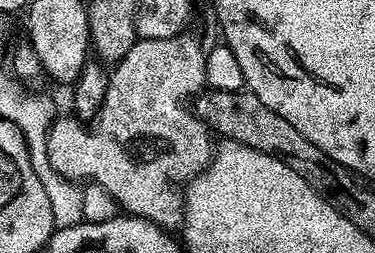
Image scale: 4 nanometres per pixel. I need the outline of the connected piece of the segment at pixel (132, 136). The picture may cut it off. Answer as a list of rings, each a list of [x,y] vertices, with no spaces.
[[[185,31],[179,33],[176,37],[170,39],[143,39],[137,40],[136,48],[133,52],[122,55],[122,59],[117,65],[111,66],[108,73],[108,86],[106,87],[106,95],[102,101],[101,109],[97,112],[96,117],[92,118],[90,124],[81,123],[79,120],[61,121],[56,119],[49,127],[48,133],[48,155],[50,165],[54,171],[60,173],[66,180],[75,183],[91,183],[102,187],[112,198],[117,206],[120,205],[125,214],[133,217],[141,217],[146,221],[151,221],[155,225],[159,225],[165,231],[172,231],[176,225],[179,226],[184,219],[184,193],[182,187],[187,186],[189,181],[200,174],[206,166],[212,161],[214,156],[214,134],[207,125],[202,123],[202,119],[198,119],[195,115],[193,106],[190,102],[205,88],[204,81],[204,60],[206,49],[200,46],[200,41],[196,37],[191,37],[191,32]]]

